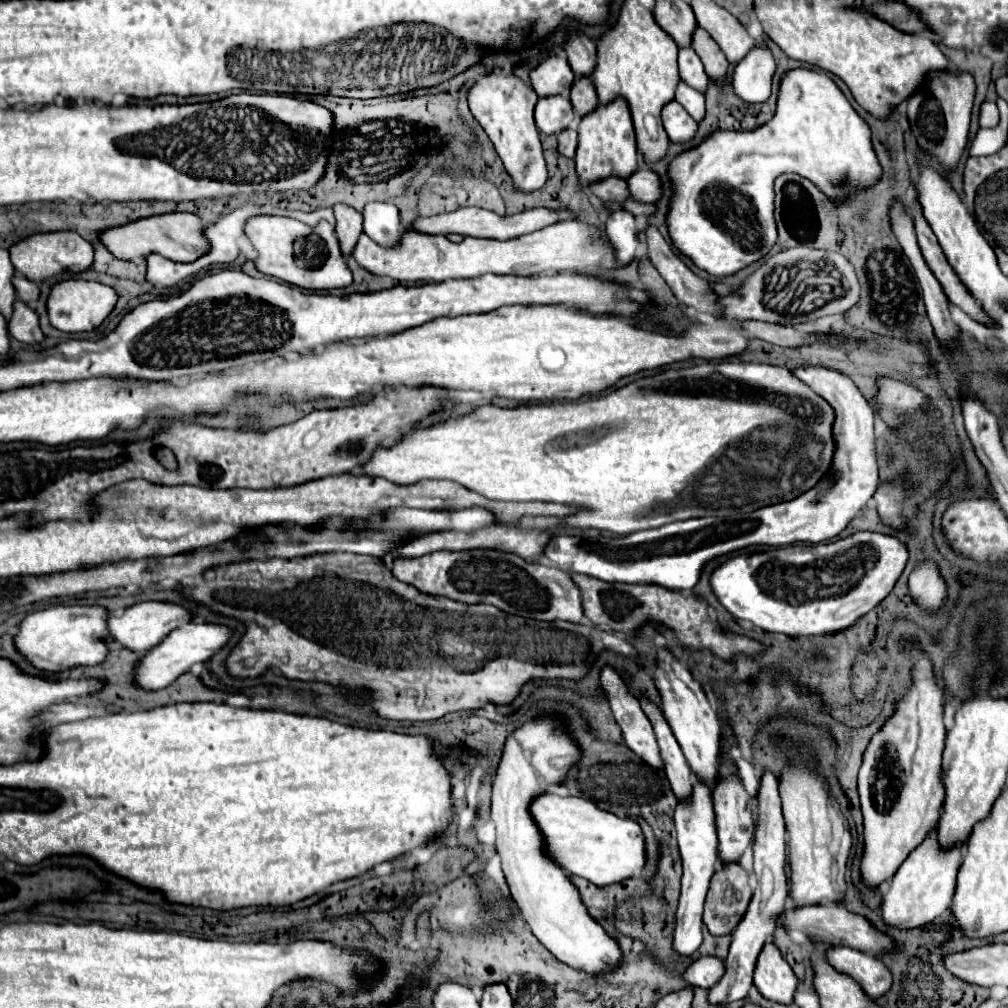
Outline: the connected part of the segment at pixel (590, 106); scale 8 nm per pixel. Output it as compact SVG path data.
M581 78L573 84L571 88L571 104L575 108L575 114L579 118L587 116L589 112L595 110L595 106L599 106L597 102L597 94L595 94L595 86L589 78Z

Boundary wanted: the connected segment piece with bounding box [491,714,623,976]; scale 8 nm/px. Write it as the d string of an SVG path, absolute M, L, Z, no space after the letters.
M541 714L521 724L507 738L499 770L493 778L491 818L497 828L497 854L501 856L511 896L517 902L523 920L531 924L531 932L553 956L579 972L595 976L613 972L623 960L623 950L587 912L571 874L555 860L549 860L545 840L529 810L531 802L539 798L539 794L545 794L549 786L567 780L567 772L571 770L571 764L579 760L579 752L581 748L569 732L567 722L557 714Z

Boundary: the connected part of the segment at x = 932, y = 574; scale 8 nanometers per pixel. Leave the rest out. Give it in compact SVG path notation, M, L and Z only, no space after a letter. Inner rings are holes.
M929 560L919 562L915 572L909 576L909 588L915 602L923 608L939 610L945 602L945 582L941 580L937 566Z

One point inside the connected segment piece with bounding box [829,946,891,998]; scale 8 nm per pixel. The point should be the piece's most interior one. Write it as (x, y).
(874, 977)

